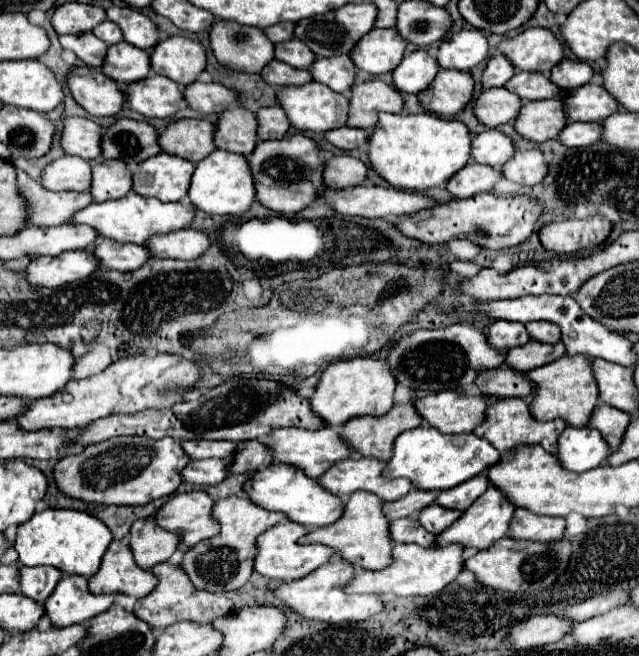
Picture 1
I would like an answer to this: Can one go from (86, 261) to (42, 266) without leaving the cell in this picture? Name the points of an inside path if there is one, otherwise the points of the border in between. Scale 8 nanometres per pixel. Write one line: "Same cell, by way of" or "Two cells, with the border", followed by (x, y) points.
Same cell, by way of (47, 271)

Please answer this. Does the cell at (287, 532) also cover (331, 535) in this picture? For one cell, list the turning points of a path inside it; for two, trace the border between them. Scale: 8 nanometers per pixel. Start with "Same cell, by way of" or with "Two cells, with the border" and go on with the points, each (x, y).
Two cells, with the border (309, 529), (308, 533), (299, 539), (299, 543), (320, 543), (321, 545), (332, 547), (332, 550), (336, 551), (336, 556)

